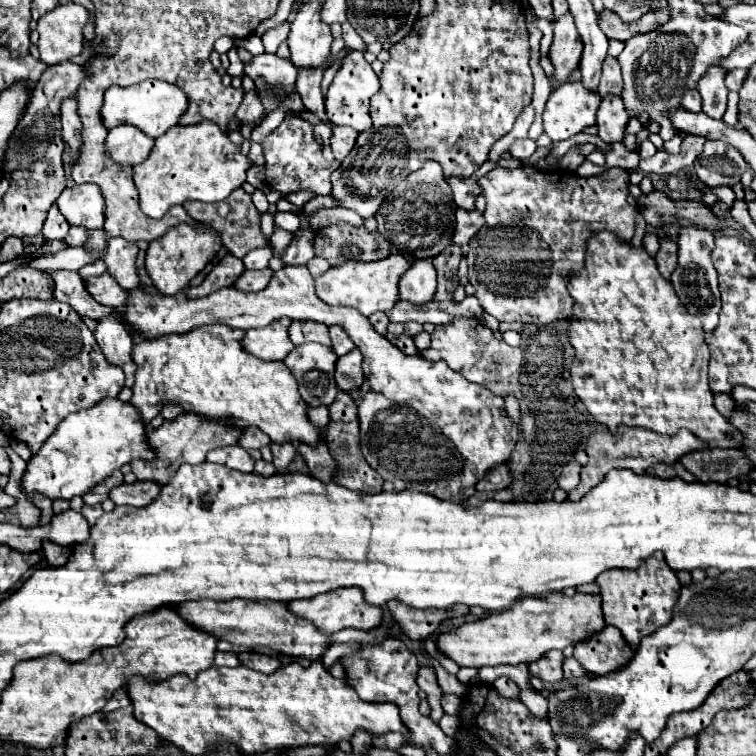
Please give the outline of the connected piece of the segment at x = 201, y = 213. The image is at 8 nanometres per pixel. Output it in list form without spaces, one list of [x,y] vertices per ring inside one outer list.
[[[237,188],[237,192],[231,192],[227,200],[221,200],[221,204],[201,204],[201,202],[189,202],[183,204],[183,208],[193,216],[193,220],[209,224],[213,230],[217,230],[223,238],[223,244],[229,248],[229,252],[237,258],[243,258],[247,252],[255,248],[271,248],[269,240],[261,232],[261,214],[251,202],[251,196],[243,190]]]

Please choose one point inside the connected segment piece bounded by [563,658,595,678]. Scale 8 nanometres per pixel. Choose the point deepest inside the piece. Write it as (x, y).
(572, 668)

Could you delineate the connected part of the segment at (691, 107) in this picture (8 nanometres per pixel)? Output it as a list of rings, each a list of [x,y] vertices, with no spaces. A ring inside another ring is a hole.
[[[697,90],[693,92],[685,92],[685,96],[681,98],[681,106],[689,112],[701,112],[701,96]]]

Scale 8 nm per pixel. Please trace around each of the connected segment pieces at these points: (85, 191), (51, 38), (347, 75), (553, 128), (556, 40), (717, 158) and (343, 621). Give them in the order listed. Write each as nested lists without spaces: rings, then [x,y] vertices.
[[[95,184],[67,186],[57,198],[57,208],[71,226],[103,228],[105,202],[99,186]]]
[[[79,4],[57,6],[37,20],[39,32],[39,60],[45,64],[59,64],[71,60],[83,50],[83,26],[89,12]]]
[[[349,52],[345,58],[345,64],[341,64],[339,72],[335,74],[327,98],[325,98],[325,112],[329,116],[329,122],[335,126],[349,126],[357,132],[363,132],[371,126],[369,116],[369,98],[379,90],[379,78],[373,72],[371,64],[363,58],[363,52]]]
[[[581,82],[563,84],[551,92],[547,100],[543,112],[545,134],[553,142],[559,142],[583,132],[583,128],[595,124],[599,102],[601,96],[597,96],[597,92],[585,90]]]
[[[569,12],[553,22],[553,32],[549,58],[555,66],[555,76],[551,78],[551,84],[557,80],[567,80],[567,76],[579,66],[581,60],[581,36],[577,36],[577,28]]]
[[[707,140],[705,150],[697,156],[693,174],[705,186],[733,186],[747,170],[743,156],[733,146]]]
[[[353,586],[353,588],[339,588],[333,592],[325,592],[325,594],[317,594],[313,598],[305,598],[305,600],[291,600],[289,610],[301,618],[311,620],[321,632],[325,634],[335,634],[343,628],[361,628],[361,630],[373,630],[381,624],[383,618],[383,610],[373,606],[373,604],[365,604],[363,592],[361,588]]]

